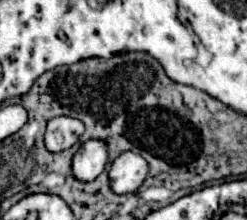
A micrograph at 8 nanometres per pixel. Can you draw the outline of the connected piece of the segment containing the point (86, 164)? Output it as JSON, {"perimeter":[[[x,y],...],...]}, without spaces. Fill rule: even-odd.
{"perimeter":[[[100,140],[84,142],[72,158],[72,174],[76,180],[92,182],[98,174],[102,174],[108,162],[106,144]]]}

